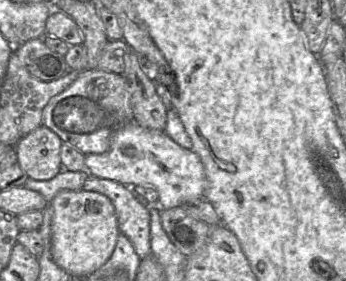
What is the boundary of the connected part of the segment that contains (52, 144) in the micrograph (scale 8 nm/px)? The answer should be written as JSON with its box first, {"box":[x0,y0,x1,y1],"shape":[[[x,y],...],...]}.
{"box":[16,124,62,180],"shape":[[[42,124],[16,144],[17,162],[28,177],[50,180],[62,170],[62,143],[54,131]]]}

